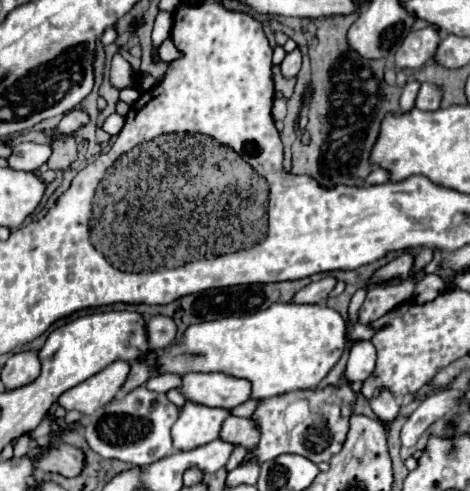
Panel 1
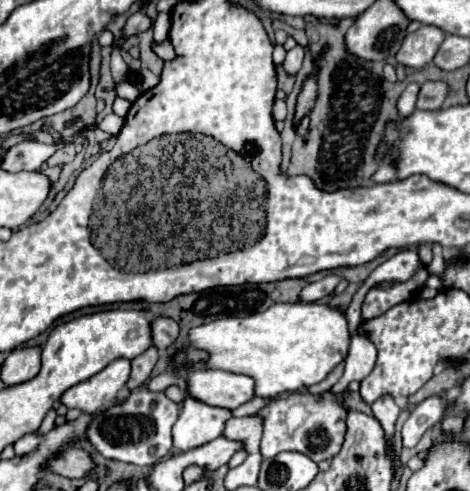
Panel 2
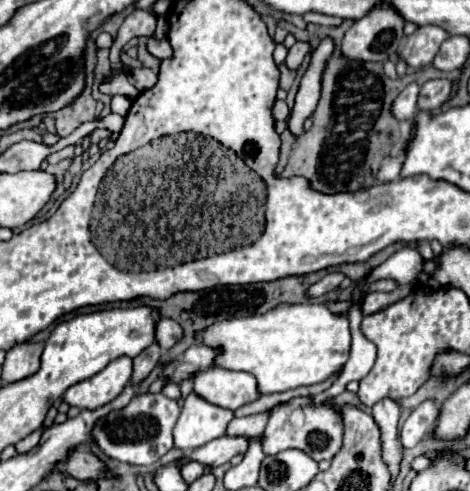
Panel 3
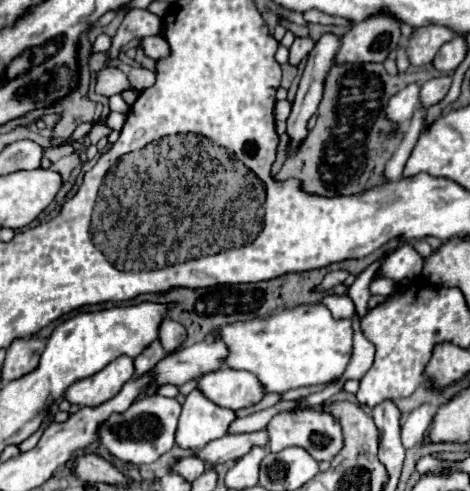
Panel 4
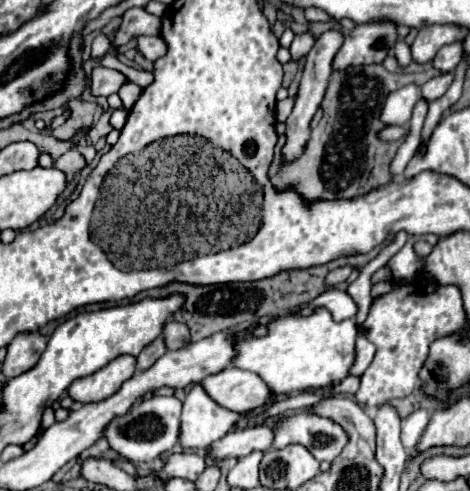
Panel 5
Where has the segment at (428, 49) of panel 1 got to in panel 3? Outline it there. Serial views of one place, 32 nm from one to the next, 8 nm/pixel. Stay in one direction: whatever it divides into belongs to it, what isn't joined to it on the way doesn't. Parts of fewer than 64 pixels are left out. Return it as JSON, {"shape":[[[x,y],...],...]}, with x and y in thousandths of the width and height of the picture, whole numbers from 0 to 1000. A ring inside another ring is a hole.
{"shape":[[[894,53],[877,73],[864,77],[851,114],[881,138],[911,134],[945,81],[953,81],[953,65],[945,65],[940,57]]]}

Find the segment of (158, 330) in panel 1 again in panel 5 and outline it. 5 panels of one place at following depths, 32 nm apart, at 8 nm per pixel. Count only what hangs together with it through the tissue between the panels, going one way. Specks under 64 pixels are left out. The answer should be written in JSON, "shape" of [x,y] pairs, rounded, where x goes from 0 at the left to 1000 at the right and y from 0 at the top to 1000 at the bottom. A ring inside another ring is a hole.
{"shape":[[[370,652],[353,656],[345,684],[353,692],[353,709],[357,713],[383,713],[383,709],[404,701],[404,672],[400,672],[400,664],[383,660],[383,656],[370,656]]]}

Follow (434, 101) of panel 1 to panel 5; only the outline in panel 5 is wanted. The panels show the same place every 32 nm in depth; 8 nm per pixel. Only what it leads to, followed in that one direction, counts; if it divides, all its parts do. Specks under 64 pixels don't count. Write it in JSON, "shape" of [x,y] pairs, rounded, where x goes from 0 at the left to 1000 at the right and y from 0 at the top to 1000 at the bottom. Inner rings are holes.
{"shape":[[[949,147],[949,151],[936,151],[936,155],[919,159],[919,163],[911,163],[911,167],[898,175],[898,196],[902,196],[906,204],[928,204],[928,200],[936,200],[936,196],[953,183],[953,175],[962,171],[962,163],[966,163],[966,147]]]}

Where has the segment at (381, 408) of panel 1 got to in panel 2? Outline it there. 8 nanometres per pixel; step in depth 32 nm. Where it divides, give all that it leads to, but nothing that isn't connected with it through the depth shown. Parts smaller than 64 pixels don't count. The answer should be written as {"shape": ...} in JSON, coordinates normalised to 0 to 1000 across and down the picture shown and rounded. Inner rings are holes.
{"shape":[[[813,807],[809,815],[800,815],[791,823],[791,839],[796,839],[796,851],[809,859],[813,876],[817,876],[817,892],[821,892],[821,929],[830,933],[834,941],[834,961],[843,961],[843,949],[838,949],[838,916],[834,916],[834,892],[838,892],[838,868],[843,868],[843,855],[847,855],[847,843],[851,843],[851,827],[838,819],[834,807]]]}

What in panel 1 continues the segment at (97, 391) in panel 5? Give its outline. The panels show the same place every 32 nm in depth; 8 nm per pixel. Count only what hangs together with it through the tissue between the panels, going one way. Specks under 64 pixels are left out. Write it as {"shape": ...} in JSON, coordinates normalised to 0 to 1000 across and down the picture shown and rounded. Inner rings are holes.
{"shape":[[[247,733],[234,745],[226,745],[217,758],[200,762],[196,770],[140,794],[123,811],[123,823],[136,827],[140,835],[196,843],[204,839],[204,831],[234,823],[255,802],[255,790],[264,786],[272,758],[277,758],[277,741],[264,733]]]}

